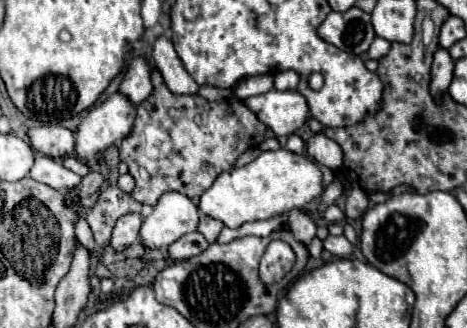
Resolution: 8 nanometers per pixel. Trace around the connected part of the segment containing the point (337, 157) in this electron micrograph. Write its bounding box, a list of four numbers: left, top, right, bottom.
[307,133,343,171]

